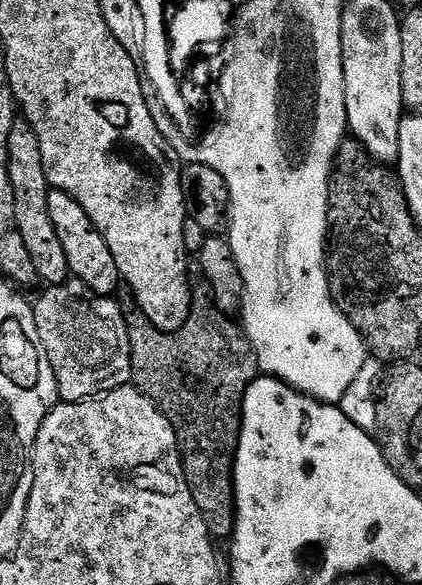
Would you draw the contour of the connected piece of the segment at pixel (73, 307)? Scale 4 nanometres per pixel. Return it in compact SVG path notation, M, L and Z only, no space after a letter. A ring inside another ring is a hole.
M70 278L63 284L50 287L49 292L42 294L33 304L33 313L35 314L35 326L39 330L39 338L41 339L41 347L44 348L47 358L53 367L53 373L57 379L57 394L62 401L74 404L80 400L92 400L98 396L105 395L106 392L115 390L116 388L124 388L132 381L133 367L131 366L131 342L129 341L129 327L125 321L125 314L121 310L121 305L113 296L101 296L98 292L89 289L82 280Z

